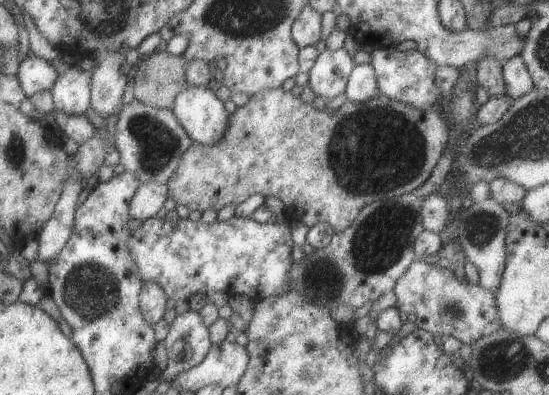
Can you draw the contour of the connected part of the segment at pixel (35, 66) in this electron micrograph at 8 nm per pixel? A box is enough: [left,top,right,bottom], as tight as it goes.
[17,53,59,97]

